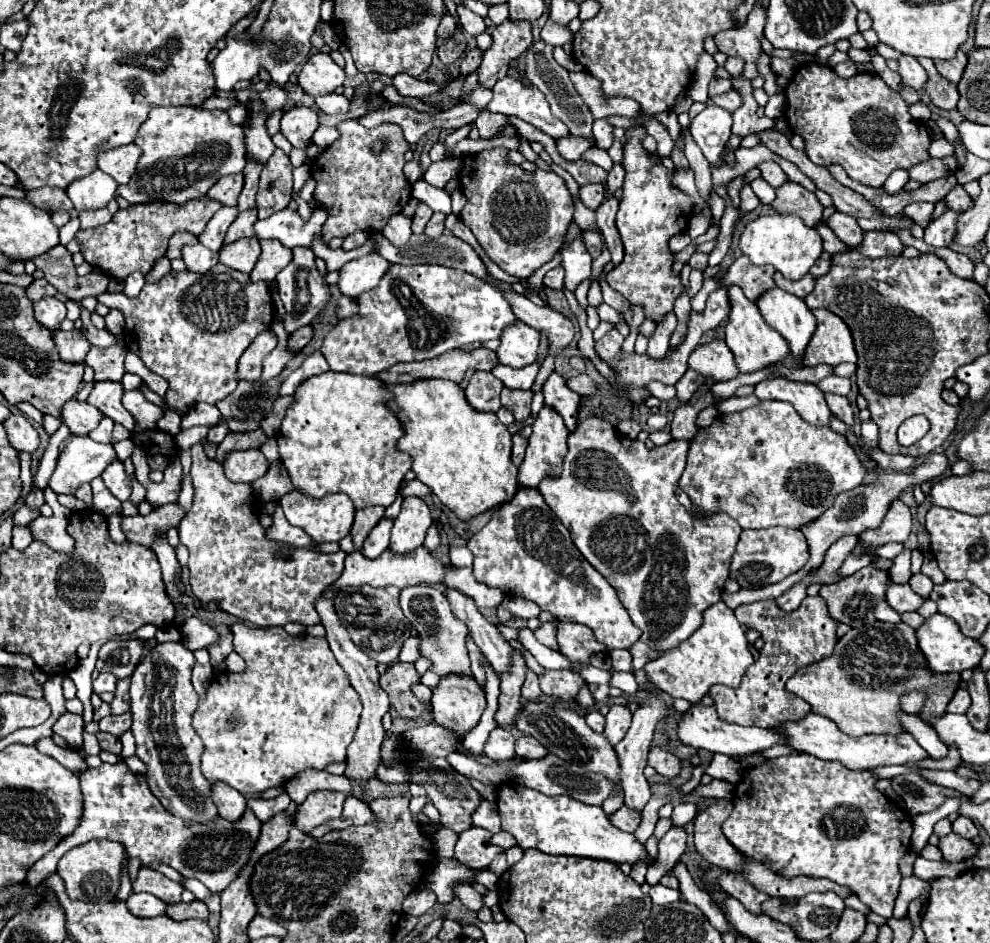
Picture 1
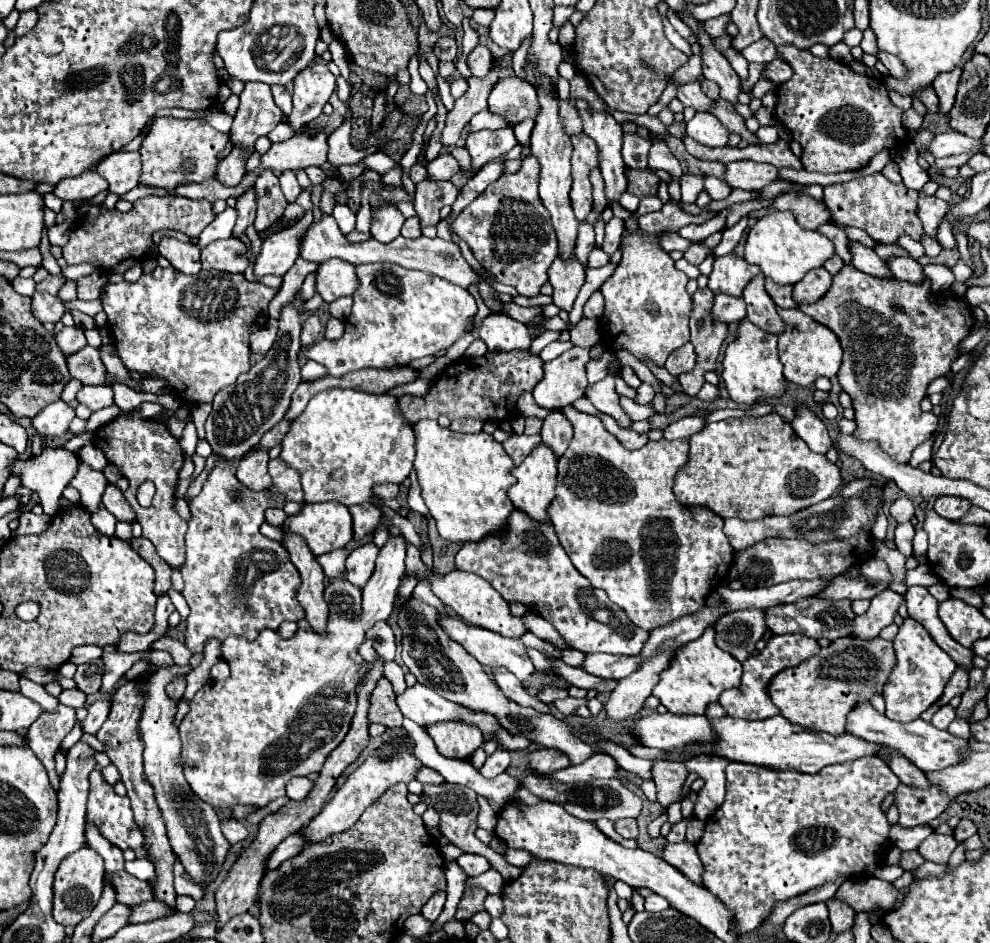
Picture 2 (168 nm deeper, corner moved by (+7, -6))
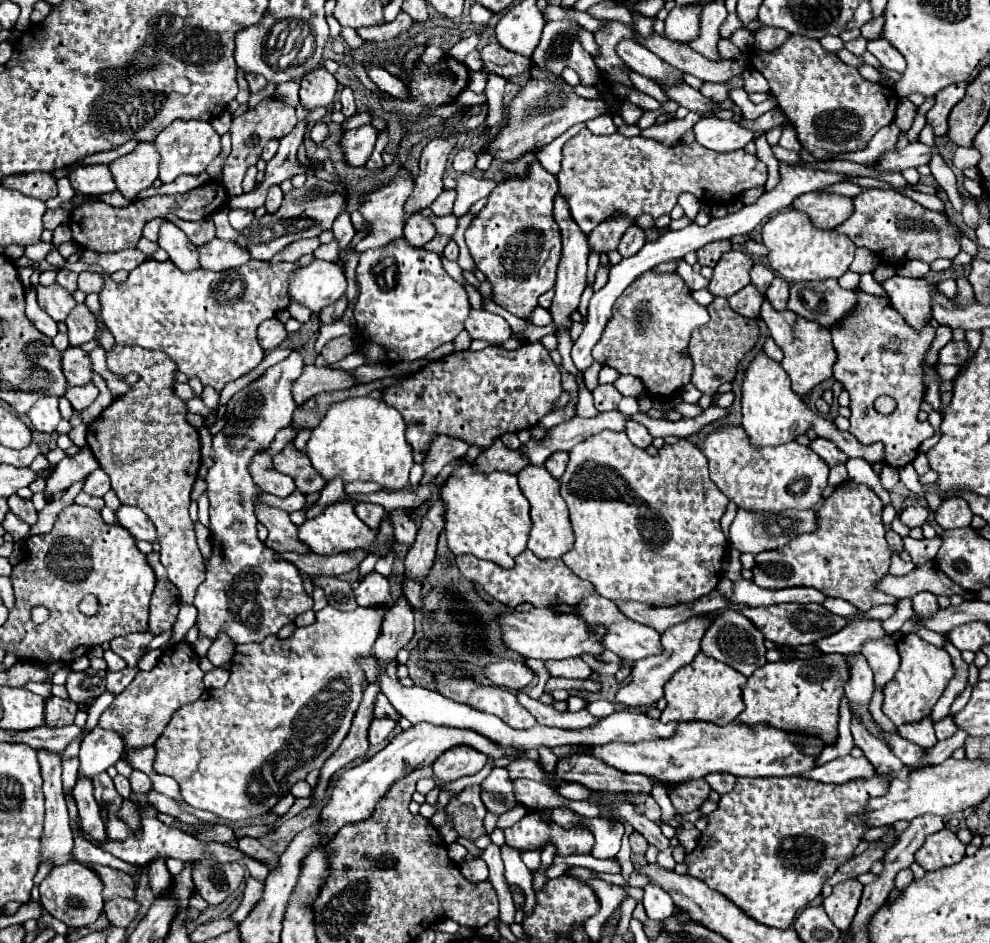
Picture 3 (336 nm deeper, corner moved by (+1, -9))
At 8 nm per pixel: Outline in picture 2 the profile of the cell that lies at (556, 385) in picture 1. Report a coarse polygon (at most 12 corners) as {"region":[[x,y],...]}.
{"region":[[559,410],[543,420],[541,438],[563,456],[573,426]]}

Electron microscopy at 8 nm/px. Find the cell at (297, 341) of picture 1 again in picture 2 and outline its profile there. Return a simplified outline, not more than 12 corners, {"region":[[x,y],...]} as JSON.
{"region":[[309,316],[303,332],[301,346],[313,346],[319,338],[321,322]]}

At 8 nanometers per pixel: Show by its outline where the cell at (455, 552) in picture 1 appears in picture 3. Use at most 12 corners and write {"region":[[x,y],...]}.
{"region":[[373,397],[333,403],[307,455],[327,481],[407,487],[401,413]]}

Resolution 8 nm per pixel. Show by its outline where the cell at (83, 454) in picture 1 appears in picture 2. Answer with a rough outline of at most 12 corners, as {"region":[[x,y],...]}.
{"region":[[45,448],[11,468],[45,514],[77,474],[79,456]]}

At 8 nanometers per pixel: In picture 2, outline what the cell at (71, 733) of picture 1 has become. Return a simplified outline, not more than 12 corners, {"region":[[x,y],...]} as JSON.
{"region":[[75,710],[43,712],[27,730],[29,748],[41,758],[59,791],[55,750],[77,722]]}

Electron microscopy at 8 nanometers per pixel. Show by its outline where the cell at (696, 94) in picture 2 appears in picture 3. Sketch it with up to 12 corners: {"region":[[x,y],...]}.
{"region":[[637,41],[615,47],[627,67],[643,77],[671,85],[683,73]]}

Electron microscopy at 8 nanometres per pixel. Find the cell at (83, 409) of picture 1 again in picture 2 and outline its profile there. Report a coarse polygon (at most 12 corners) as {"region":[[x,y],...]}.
{"region":[[59,400],[31,420],[43,436],[63,436],[75,410]]}

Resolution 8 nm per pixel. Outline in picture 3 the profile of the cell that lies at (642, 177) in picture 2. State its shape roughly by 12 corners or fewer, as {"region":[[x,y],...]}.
{"region":[[581,129],[559,193],[589,235],[603,219],[725,205],[765,185],[743,149],[671,147]]}

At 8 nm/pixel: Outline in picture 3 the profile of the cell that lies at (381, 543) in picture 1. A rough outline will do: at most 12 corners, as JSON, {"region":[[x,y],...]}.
{"region":[[375,571],[355,589],[361,607],[393,607],[389,581]]}

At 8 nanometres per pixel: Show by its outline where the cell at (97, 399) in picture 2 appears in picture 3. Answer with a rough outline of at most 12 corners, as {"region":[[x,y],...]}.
{"region":[[87,383],[67,387],[65,397],[75,411],[87,409],[99,389]]}

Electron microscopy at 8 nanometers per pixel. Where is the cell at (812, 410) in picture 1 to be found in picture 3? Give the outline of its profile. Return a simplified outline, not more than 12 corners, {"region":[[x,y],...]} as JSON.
{"region":[[827,439],[809,445],[829,467],[847,463],[847,455]]}

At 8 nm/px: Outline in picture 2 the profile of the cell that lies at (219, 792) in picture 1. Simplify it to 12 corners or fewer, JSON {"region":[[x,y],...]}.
{"region":[[235,818],[221,820],[221,830],[231,844],[247,838],[247,828]]}

